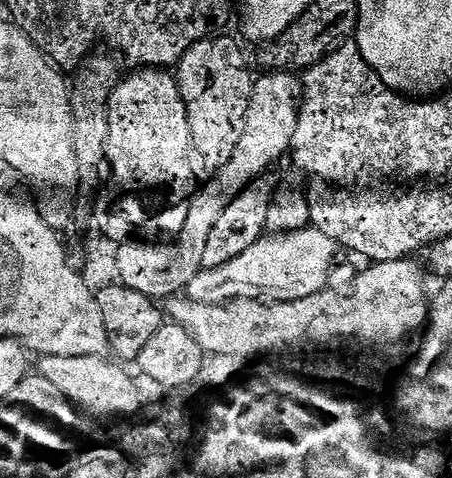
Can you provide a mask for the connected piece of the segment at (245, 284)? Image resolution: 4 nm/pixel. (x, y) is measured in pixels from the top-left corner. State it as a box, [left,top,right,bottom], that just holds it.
[185,227,337,305]

